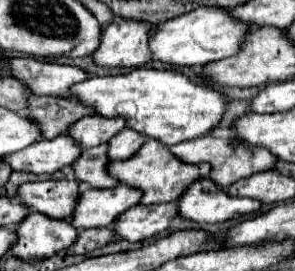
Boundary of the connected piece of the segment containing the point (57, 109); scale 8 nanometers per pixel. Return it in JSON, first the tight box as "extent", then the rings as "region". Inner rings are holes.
{"extent":[29,95,91,139],"region":[[[31,95],[31,109],[29,117],[41,125],[45,139],[55,139],[59,135],[67,135],[69,127],[79,121],[81,117],[91,115],[91,107],[63,99],[63,97],[35,97]]]}

